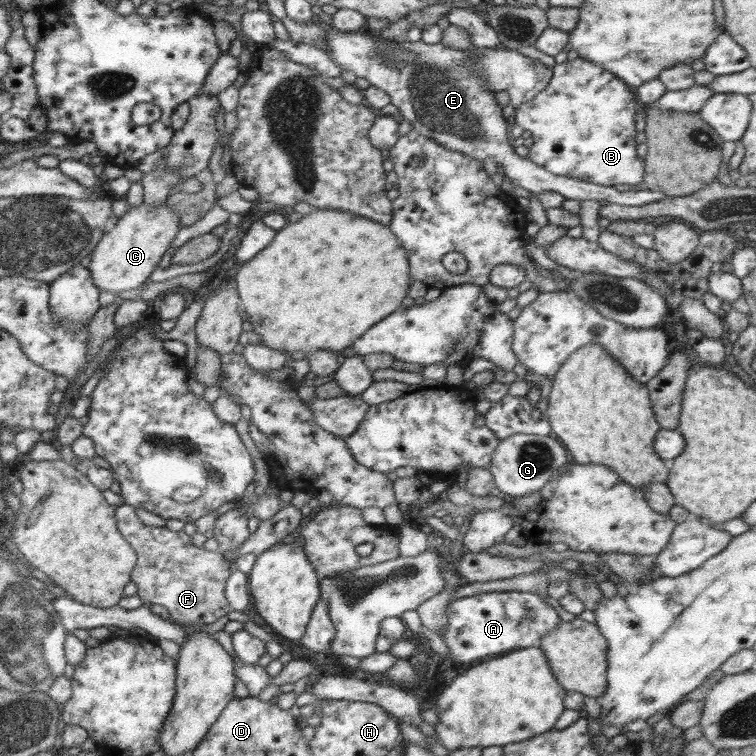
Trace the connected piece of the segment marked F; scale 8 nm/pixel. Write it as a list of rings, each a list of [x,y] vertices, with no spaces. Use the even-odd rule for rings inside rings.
[[[120,505],[115,510],[118,532],[137,556],[130,580],[138,587],[137,595],[145,602],[160,604],[170,613],[170,622],[212,624],[226,616],[231,606],[225,597],[225,584],[231,575],[231,561],[222,553],[192,544],[189,534],[167,527],[148,526],[138,518],[135,508]]]

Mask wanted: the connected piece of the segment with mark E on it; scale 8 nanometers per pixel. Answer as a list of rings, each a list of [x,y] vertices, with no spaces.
[[[325,26],[325,41],[329,46],[332,60],[344,70],[354,72],[356,76],[366,79],[372,86],[384,90],[390,102],[399,110],[398,119],[407,120],[412,128],[435,140],[442,147],[466,154],[466,156],[485,161],[493,158],[497,165],[504,169],[504,176],[515,187],[526,189],[532,195],[542,192],[556,192],[564,199],[606,201],[622,206],[642,206],[650,202],[658,202],[666,197],[662,192],[654,192],[643,188],[639,192],[632,190],[621,192],[613,187],[580,181],[568,176],[555,176],[543,167],[521,158],[508,143],[509,126],[502,115],[502,107],[482,79],[467,72],[467,58],[470,49],[455,49],[426,42],[402,41],[401,50],[415,52],[415,61],[403,67],[396,68],[387,65],[387,53],[391,48],[384,43],[377,43],[372,37],[361,32],[342,32],[337,28]]]

